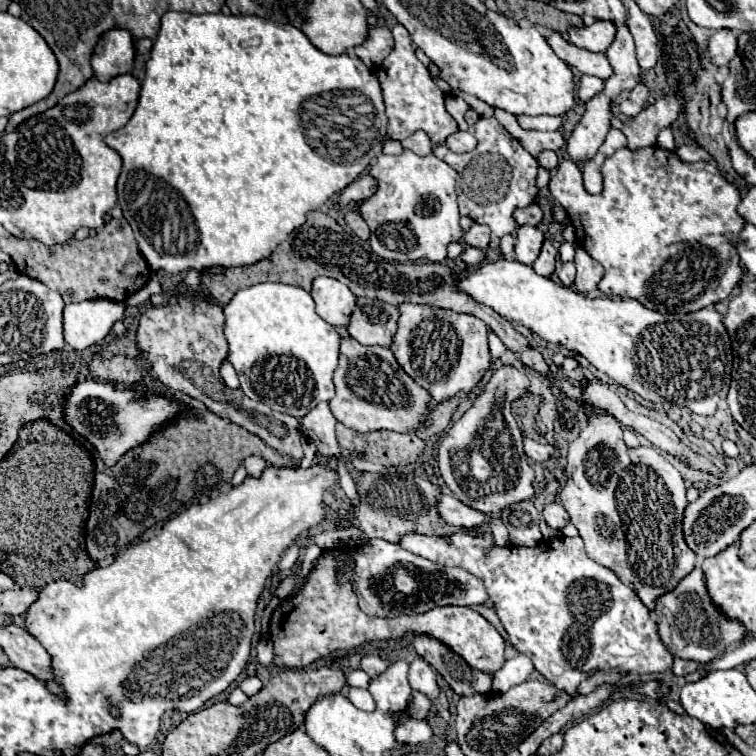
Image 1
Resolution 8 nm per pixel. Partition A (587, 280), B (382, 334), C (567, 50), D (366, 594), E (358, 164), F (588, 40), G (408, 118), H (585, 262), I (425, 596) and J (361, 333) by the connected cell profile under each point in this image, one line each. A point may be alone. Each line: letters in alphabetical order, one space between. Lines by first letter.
A H
B J
C
D I
E
F
G

